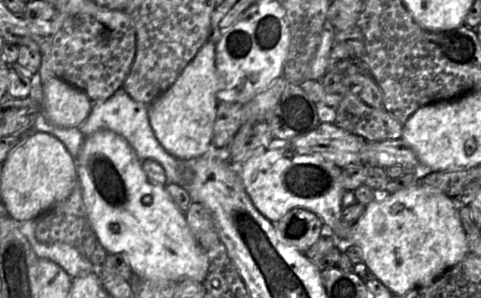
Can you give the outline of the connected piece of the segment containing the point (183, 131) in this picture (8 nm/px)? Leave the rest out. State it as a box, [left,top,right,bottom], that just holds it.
[148,40,219,160]

